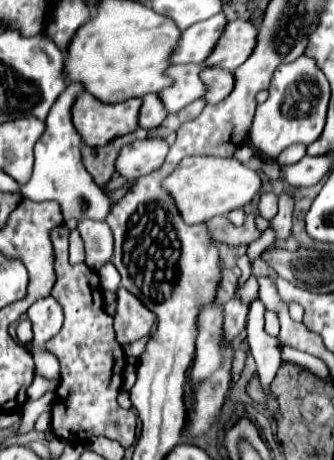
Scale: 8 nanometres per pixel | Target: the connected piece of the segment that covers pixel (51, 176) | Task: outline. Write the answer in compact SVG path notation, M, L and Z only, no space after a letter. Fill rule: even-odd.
M69 83L69 87L61 93L57 103L49 111L49 117L45 121L45 131L35 145L33 175L21 187L21 195L29 197L31 201L47 201L47 199L57 201L63 209L65 225L69 229L75 229L77 217L89 217L89 219L95 219L95 221L103 221L105 215L109 213L109 207L111 207L109 197L105 195L103 189L99 189L93 183L93 179L89 177L89 173L87 173L87 169L83 167L83 161L81 161L79 149L81 149L83 141L81 141L79 133L73 129L73 123L71 123L71 107L73 107L73 101L75 101L79 91L83 91L81 85Z

